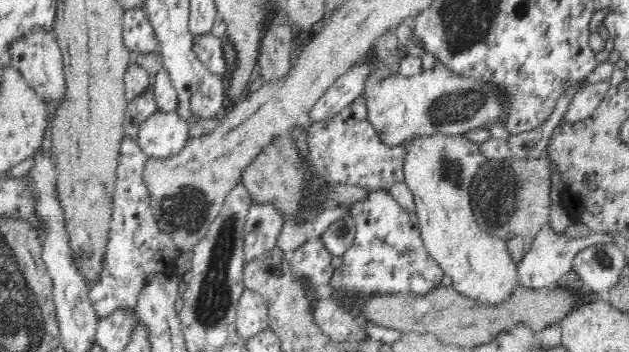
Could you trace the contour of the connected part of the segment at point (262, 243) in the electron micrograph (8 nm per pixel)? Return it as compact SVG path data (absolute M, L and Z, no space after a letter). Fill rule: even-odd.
M253 202L248 209L244 233L246 265L259 258L267 258L276 247L277 237L286 222L283 212L273 205Z

